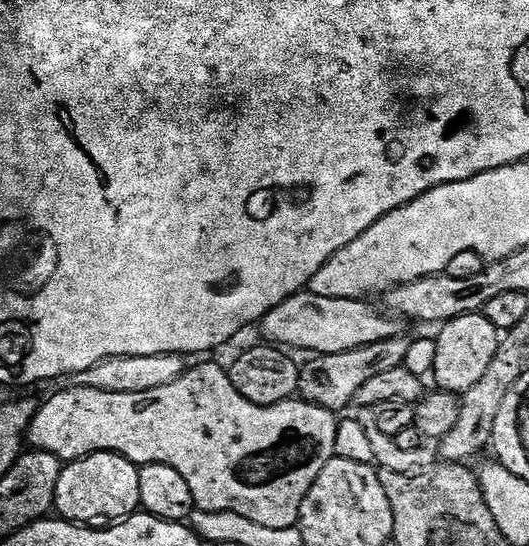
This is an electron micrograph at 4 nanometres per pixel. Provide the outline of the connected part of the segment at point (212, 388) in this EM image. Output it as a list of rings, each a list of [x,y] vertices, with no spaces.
[[[199,364],[196,368],[188,367],[183,376],[169,382],[169,386],[161,386],[157,390],[145,390],[141,394],[113,394],[96,388],[74,387],[49,397],[44,404],[40,403],[36,407],[35,417],[31,420],[31,425],[28,426],[25,433],[25,440],[31,443],[28,445],[40,452],[53,454],[64,462],[80,460],[82,456],[92,456],[95,452],[116,452],[119,456],[140,466],[144,464],[173,466],[173,470],[177,470],[177,474],[181,474],[181,478],[185,478],[185,483],[188,484],[189,490],[193,494],[193,502],[200,513],[202,511],[204,514],[235,512],[239,516],[257,522],[257,526],[269,526],[273,530],[294,528],[299,523],[299,511],[305,502],[305,494],[309,494],[313,482],[317,482],[317,474],[321,474],[321,470],[325,470],[325,466],[330,460],[336,459],[335,447],[337,446],[337,426],[339,425],[336,413],[316,404],[308,404],[302,398],[292,398],[273,406],[257,406],[253,402],[241,398],[241,394],[237,394],[228,369],[224,365],[223,368],[219,364]]]

